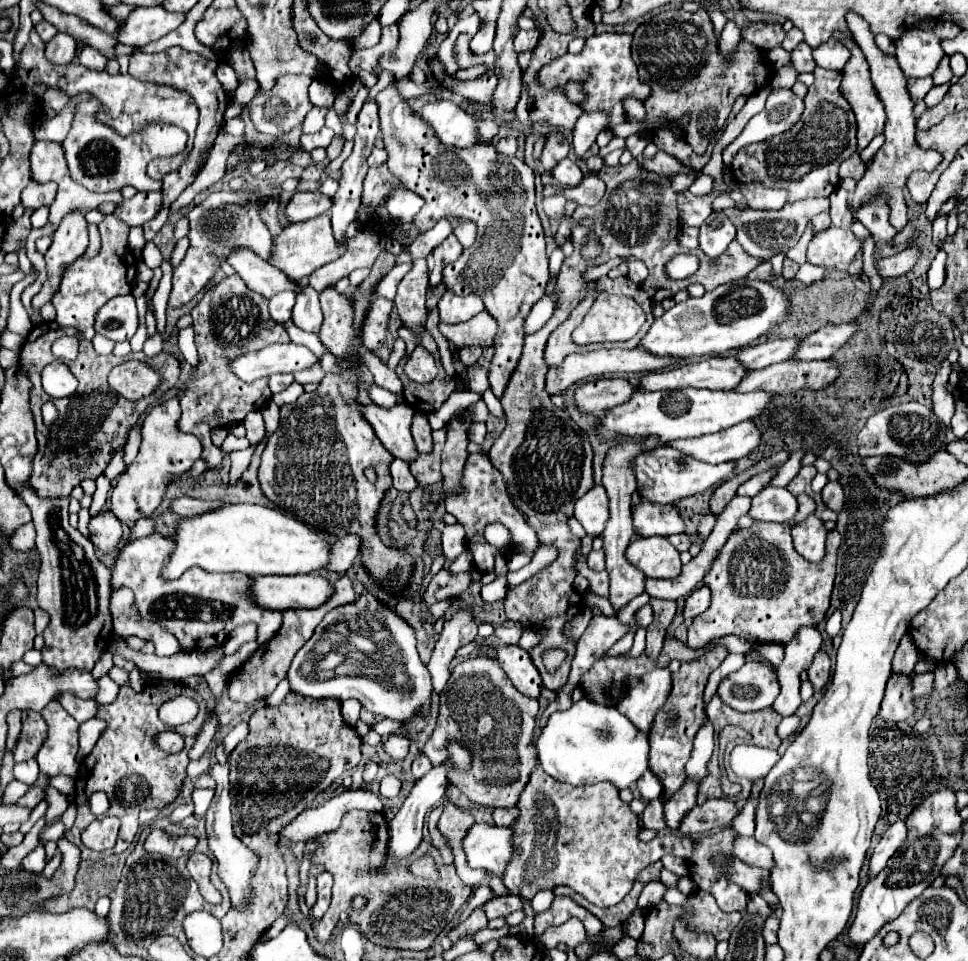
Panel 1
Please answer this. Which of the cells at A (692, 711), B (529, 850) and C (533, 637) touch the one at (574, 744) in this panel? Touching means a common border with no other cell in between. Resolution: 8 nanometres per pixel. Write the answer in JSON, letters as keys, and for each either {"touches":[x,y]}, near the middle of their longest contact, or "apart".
{"A":{"touches":[648,751]},"B":{"touches":[575,785]},"C":"apart"}

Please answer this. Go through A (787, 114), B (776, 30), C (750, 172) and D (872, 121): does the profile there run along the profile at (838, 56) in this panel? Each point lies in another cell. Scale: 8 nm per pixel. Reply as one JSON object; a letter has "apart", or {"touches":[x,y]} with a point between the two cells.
{"A":"apart","B":"apart","C":{"touches":[828,68]},"D":{"touches":[846,48]}}

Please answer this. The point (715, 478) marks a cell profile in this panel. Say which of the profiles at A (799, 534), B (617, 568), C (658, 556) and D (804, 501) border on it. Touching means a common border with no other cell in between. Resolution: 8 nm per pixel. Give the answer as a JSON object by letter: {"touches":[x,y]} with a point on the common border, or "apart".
{"A":"apart","B":{"touches":[637,456]},"C":"apart","D":"apart"}

